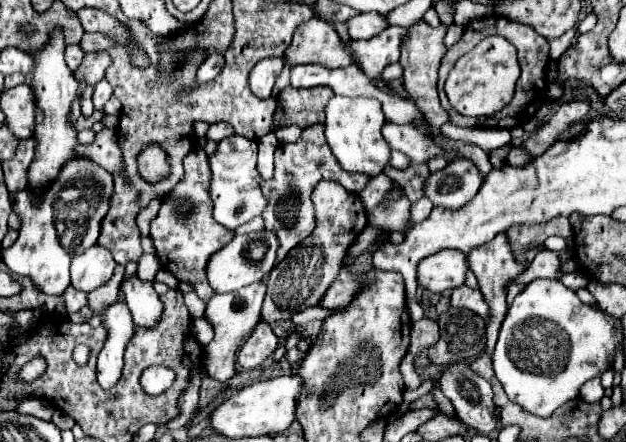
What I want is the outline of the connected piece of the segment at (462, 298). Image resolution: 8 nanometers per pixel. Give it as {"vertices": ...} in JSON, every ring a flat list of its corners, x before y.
{"vertices":[[467,285,453,289,451,299,449,299,451,307,459,307,459,309,469,309,473,313,477,313,485,323,489,323,489,305,485,303,485,297,481,295,481,291,469,289]]}

